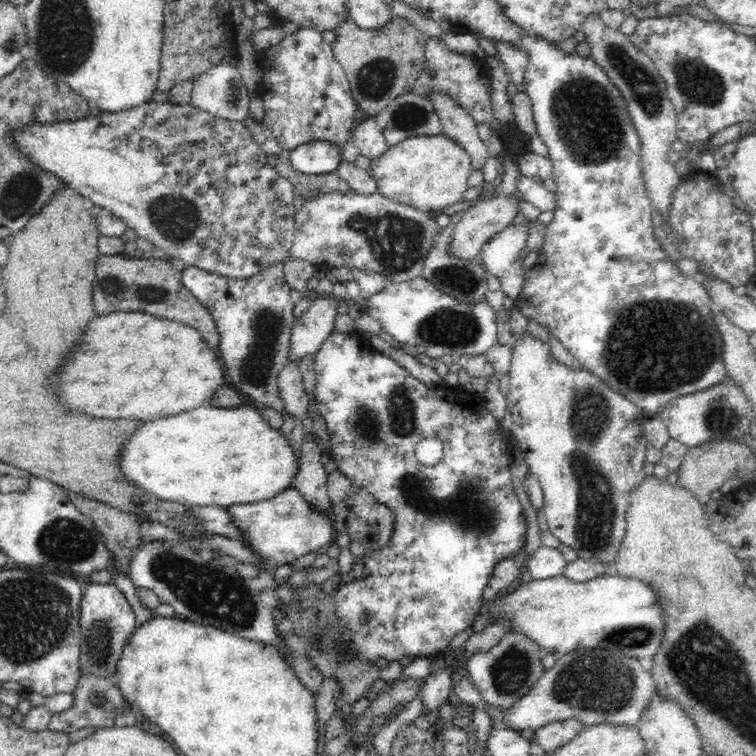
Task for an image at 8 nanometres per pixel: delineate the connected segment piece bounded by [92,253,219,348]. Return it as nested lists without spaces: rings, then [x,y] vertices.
[[[119,253],[113,256],[100,255],[97,264],[92,291],[97,315],[106,315],[110,312],[145,312],[197,329],[198,333],[202,333],[202,340],[205,340],[210,348],[219,343],[218,327],[212,315],[189,290],[182,286],[183,271],[174,269],[166,257],[128,258]]]

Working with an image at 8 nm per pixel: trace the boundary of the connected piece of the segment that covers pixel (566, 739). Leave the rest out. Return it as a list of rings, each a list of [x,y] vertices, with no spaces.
[[[575,718],[546,724],[543,728],[538,728],[530,738],[532,750],[539,754],[555,751],[570,743],[584,728],[584,724]]]

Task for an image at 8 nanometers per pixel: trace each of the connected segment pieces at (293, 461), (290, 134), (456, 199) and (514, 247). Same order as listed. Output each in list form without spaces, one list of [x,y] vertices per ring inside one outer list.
[[[204,404],[192,412],[144,422],[119,452],[120,473],[143,491],[176,504],[220,507],[252,504],[280,494],[293,483],[300,461],[290,446],[291,438],[268,426],[252,406],[222,408]]]
[[[300,28],[286,35],[280,44],[268,50],[262,50],[258,60],[262,70],[262,80],[258,84],[258,94],[264,103],[263,123],[272,130],[280,146],[287,151],[308,141],[325,140],[342,146],[350,138],[356,126],[356,104],[350,92],[350,83],[343,66],[335,59],[331,44],[322,39],[322,32],[315,28]]]
[[[442,133],[406,138],[388,147],[370,163],[369,172],[381,196],[426,213],[435,215],[443,208],[461,202],[464,192],[469,189],[466,181],[471,172],[470,157],[455,140]]]
[[[529,224],[511,225],[488,240],[479,262],[500,280],[502,294],[515,299],[522,290],[525,271],[520,252],[526,248]]]

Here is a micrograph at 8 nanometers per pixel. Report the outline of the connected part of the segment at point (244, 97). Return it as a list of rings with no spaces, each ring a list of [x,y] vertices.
[[[216,64],[193,81],[190,103],[214,116],[243,122],[250,106],[248,89],[237,66]]]

